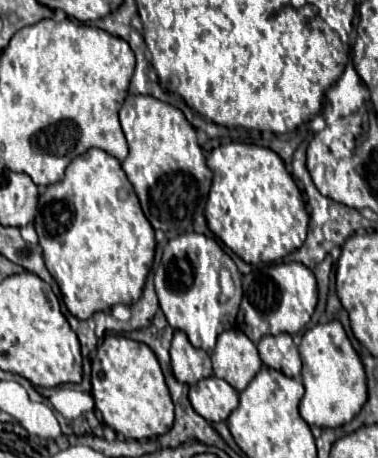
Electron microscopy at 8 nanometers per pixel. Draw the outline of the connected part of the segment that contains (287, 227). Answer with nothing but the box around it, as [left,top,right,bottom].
[204,143,308,265]

